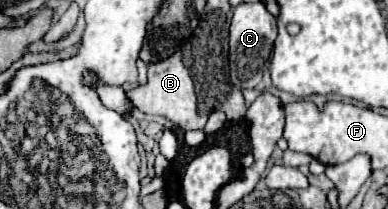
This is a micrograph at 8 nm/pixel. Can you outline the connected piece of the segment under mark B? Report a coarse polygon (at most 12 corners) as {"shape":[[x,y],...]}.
{"shape":[[177,50],[127,92],[135,108],[185,128],[195,82]]}

